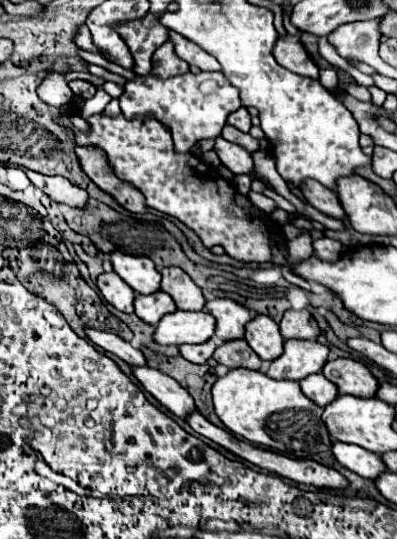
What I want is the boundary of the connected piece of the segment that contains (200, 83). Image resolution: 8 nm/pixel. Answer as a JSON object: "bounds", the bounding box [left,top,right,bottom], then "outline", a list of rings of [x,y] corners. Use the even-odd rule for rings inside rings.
{"bounds":[120,73,240,153],"outline":[[[184,73],[164,81],[156,75],[136,77],[126,81],[124,93],[120,97],[120,109],[126,119],[152,113],[160,123],[170,127],[174,149],[178,153],[190,151],[190,147],[202,139],[216,139],[226,125],[228,115],[240,107],[240,91],[230,85],[224,73]],[[206,83],[216,83],[216,89],[206,93]]]}

